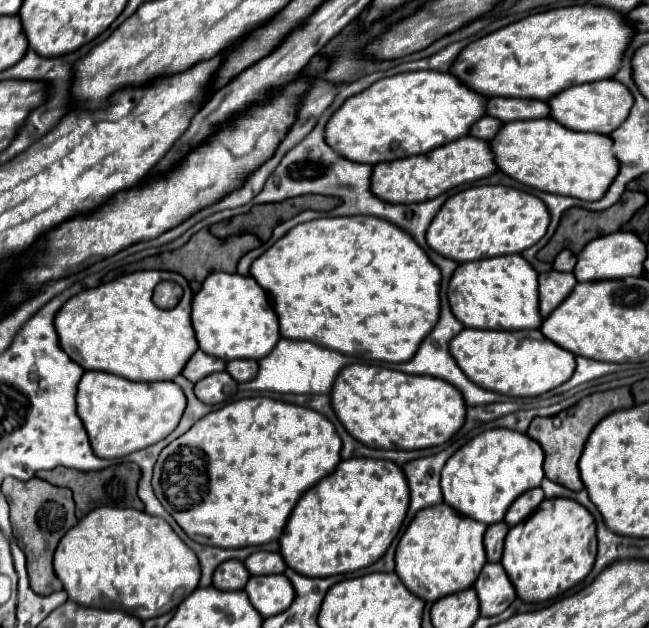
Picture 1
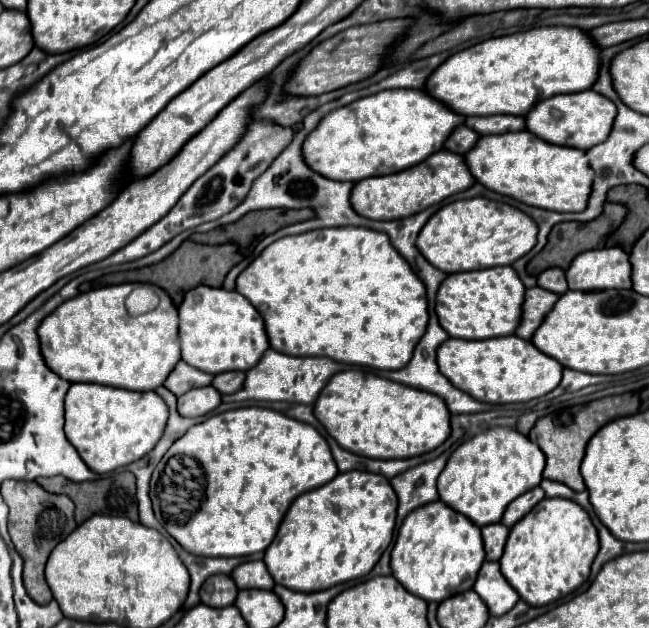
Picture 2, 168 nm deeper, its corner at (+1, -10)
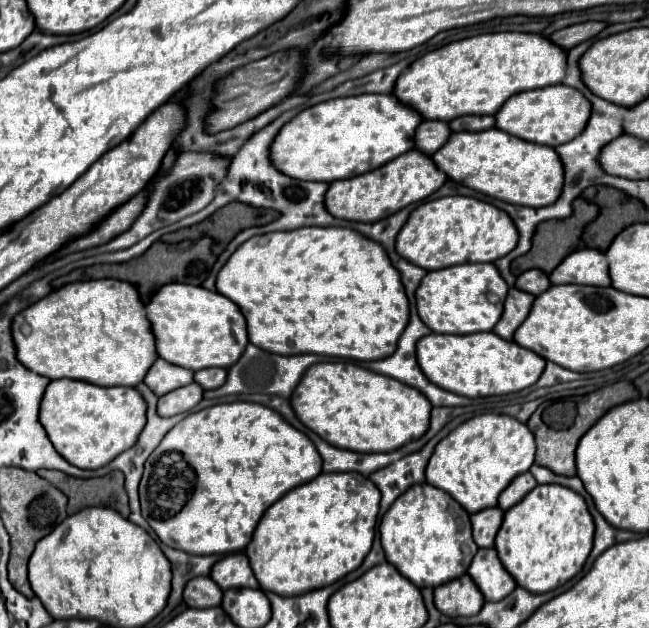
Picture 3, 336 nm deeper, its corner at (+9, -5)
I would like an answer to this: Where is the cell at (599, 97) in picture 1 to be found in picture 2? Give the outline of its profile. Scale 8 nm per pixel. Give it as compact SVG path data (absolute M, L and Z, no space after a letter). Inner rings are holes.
M594 90L558 94L554 98L546 98L536 106L532 106L532 110L526 114L526 130L556 146L568 146L568 148L574 146L578 150L586 150L606 140L606 136L610 134L610 126L614 124L614 116L616 116L616 106Z

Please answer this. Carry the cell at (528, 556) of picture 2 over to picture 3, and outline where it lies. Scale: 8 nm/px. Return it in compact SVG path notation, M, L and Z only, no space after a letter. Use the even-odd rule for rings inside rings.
M536 485L518 507L512 507L504 513L502 527L496 535L496 551L504 565L504 569L514 577L518 587L524 587L530 593L546 593L552 591L574 575L578 575L586 563L586 557L592 551L592 535L594 535L594 521L588 513L586 501L568 487L562 485Z

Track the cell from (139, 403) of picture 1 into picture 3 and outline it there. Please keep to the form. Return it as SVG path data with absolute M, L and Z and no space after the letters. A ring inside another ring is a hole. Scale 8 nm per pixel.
M56 379L40 403L44 425L56 451L80 469L100 469L128 451L146 427L146 401L134 387L98 387L86 381Z

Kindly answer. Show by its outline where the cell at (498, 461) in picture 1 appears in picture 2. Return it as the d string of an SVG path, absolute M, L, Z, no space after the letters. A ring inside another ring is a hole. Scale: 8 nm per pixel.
M496 426L460 444L438 476L438 496L444 504L470 518L476 526L500 522L506 506L522 492L540 484L544 452L514 428Z

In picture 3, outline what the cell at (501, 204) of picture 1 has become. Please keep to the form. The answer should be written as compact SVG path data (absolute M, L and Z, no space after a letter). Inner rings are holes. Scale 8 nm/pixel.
M442 197L418 205L396 239L396 251L414 265L434 271L460 263L494 263L518 243L518 231L506 211L474 197Z

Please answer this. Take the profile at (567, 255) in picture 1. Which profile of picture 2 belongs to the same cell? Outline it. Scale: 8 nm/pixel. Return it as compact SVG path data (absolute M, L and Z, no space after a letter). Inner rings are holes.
M562 268L544 270L542 274L538 274L538 286L548 292L554 292L554 294L564 294L568 290L564 270Z

